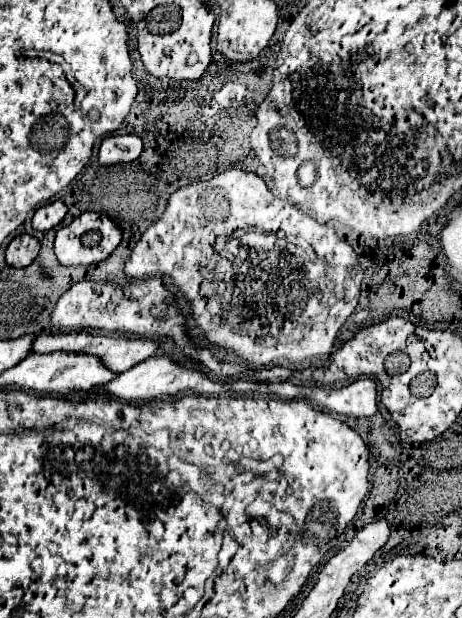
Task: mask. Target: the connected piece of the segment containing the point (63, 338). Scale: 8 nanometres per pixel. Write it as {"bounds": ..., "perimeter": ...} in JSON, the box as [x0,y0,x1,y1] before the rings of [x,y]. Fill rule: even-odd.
{"bounds":[31,333,157,373],"perimeter":[[[65,333],[65,335],[39,335],[33,341],[31,353],[53,353],[53,351],[67,351],[67,353],[85,353],[97,357],[109,371],[121,373],[131,369],[133,365],[141,363],[143,359],[157,353],[155,341],[143,341],[143,339],[125,339],[125,337],[103,337],[103,335],[89,335],[89,333]]]}

